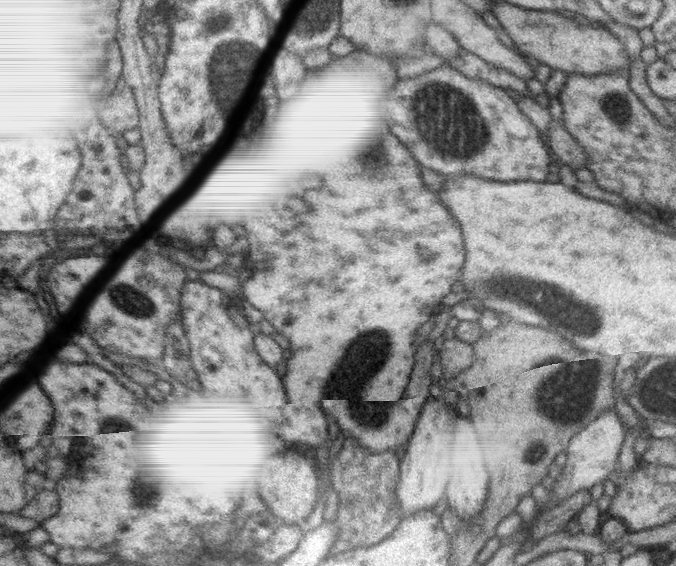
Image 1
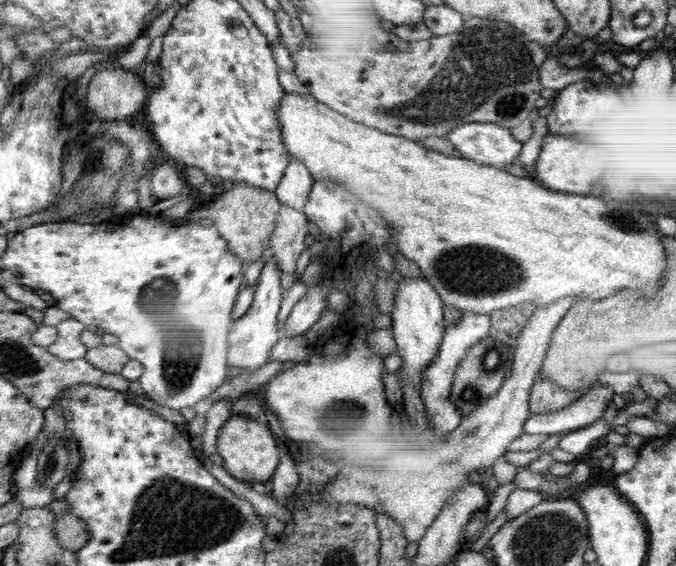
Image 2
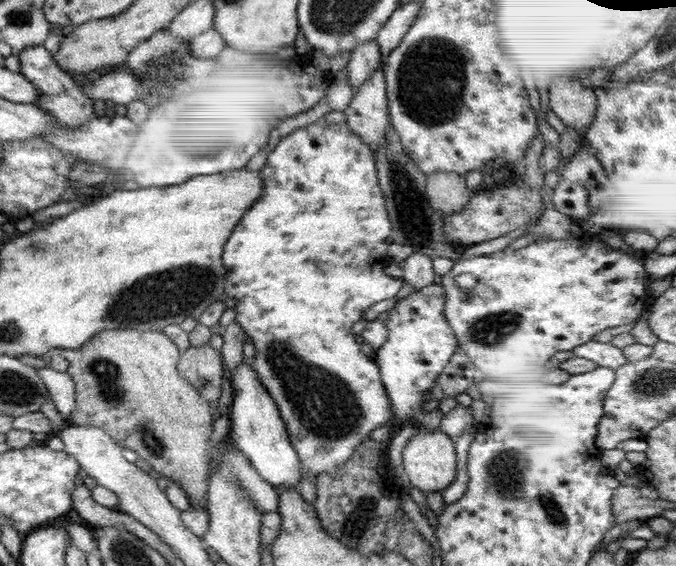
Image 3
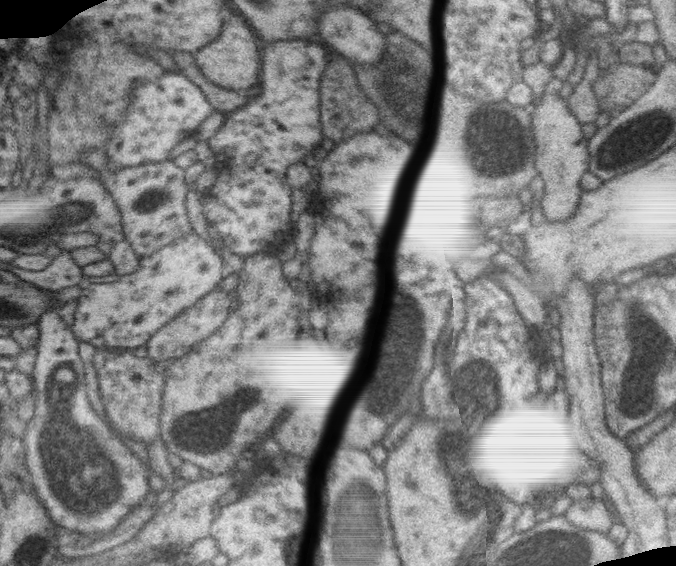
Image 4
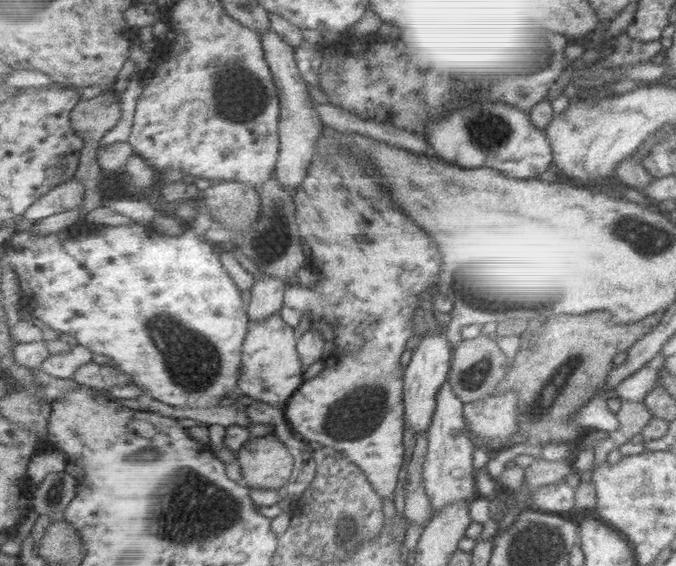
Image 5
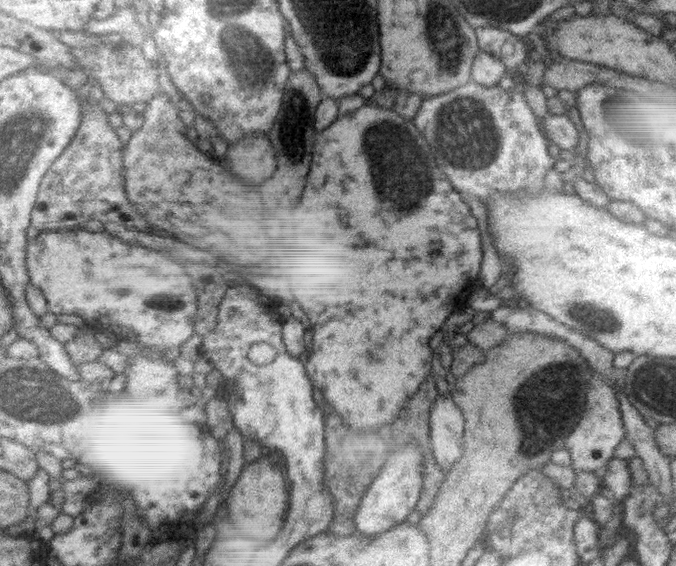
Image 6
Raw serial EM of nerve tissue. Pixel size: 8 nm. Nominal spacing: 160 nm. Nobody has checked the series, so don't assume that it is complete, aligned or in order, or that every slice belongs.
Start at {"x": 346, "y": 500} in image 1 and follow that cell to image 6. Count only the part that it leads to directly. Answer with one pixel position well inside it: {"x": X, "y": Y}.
{"x": 351, "y": 462}

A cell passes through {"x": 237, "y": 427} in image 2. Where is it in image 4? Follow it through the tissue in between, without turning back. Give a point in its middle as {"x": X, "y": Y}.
{"x": 232, "y": 63}

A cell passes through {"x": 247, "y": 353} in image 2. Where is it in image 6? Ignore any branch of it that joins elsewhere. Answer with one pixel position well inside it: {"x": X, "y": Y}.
{"x": 280, "y": 403}

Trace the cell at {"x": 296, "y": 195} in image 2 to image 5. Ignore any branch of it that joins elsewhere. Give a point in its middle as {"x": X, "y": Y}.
{"x": 302, "y": 125}

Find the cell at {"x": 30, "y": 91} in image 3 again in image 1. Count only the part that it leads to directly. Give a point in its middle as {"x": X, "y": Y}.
{"x": 664, "y": 82}

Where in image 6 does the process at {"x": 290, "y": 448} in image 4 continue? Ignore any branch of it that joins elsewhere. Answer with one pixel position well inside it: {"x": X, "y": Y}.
{"x": 253, "y": 161}

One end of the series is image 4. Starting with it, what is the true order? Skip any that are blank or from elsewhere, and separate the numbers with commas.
4, 6, 1, 3, 5, 2

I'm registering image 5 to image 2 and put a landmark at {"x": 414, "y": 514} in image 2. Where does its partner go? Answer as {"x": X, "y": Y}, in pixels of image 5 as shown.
{"x": 413, "y": 501}

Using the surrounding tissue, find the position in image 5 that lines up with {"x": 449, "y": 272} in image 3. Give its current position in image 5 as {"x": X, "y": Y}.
{"x": 235, "y": 277}

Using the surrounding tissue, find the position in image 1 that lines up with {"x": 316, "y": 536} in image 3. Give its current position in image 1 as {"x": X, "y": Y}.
{"x": 408, "y": 537}

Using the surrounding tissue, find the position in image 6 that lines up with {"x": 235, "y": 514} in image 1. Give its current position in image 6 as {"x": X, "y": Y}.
{"x": 207, "y": 521}

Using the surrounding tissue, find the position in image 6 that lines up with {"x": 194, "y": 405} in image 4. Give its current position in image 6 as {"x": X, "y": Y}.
{"x": 148, "y": 176}

